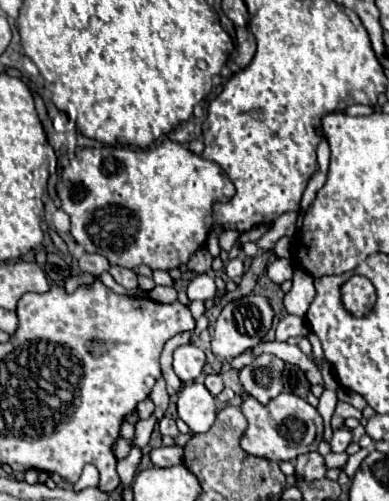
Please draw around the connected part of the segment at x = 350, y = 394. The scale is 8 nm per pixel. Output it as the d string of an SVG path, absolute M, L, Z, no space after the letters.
M338 387L336 395L338 395L338 401L346 401L346 403L354 405L354 407L360 409L360 411L366 407L366 401L364 401L358 393L354 393L354 391L348 391L348 389L344 389L344 387Z

